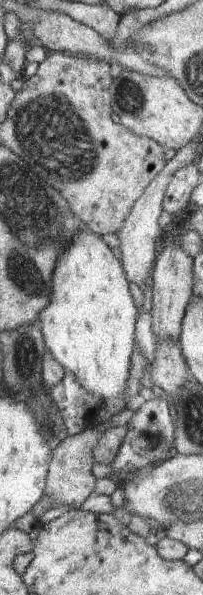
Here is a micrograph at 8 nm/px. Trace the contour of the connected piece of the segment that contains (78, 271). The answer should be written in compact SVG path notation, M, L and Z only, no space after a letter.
M81 223L82 229L76 232L65 252L58 258L54 272L50 303L43 309L40 317L46 349L65 367L67 373L74 374L77 382L88 388L96 397L98 414L110 412L112 415L128 407L126 390L131 378L133 353L136 349L136 321L138 307L130 293L131 281L125 265L118 259L102 235Z

